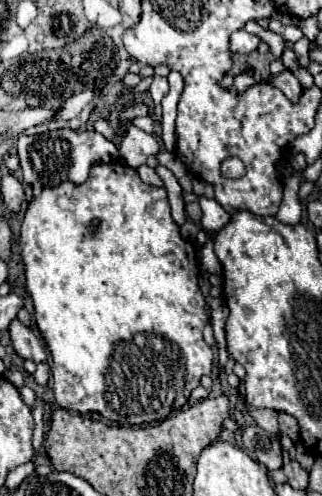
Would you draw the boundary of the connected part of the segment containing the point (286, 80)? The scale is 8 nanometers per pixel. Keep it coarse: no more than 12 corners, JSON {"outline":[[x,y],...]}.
{"outline":[[290,71],[270,81],[288,99],[298,101],[302,87]]}

